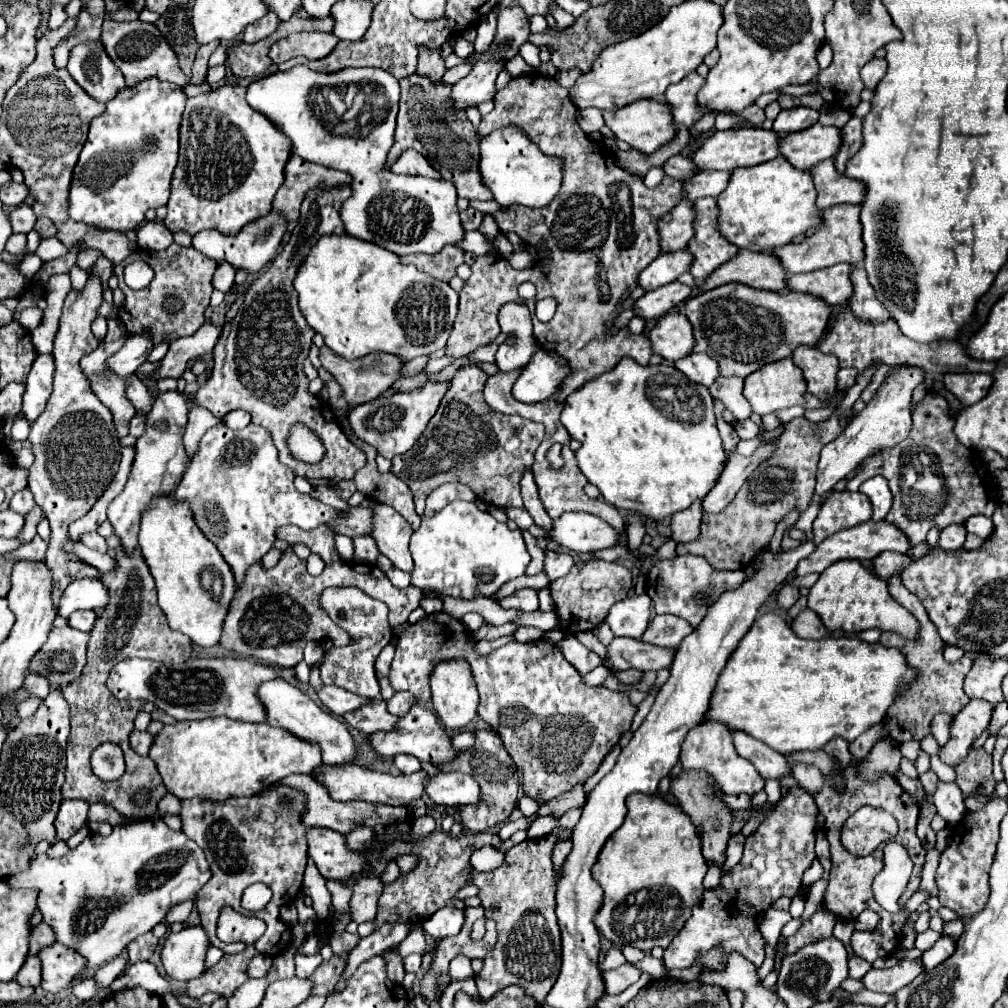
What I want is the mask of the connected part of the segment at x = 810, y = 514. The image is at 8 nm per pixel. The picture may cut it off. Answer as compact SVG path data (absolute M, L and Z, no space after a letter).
M812 502L810 508L808 508L808 510L798 518L798 522L796 522L794 526L790 526L790 528L796 528L796 530L800 530L800 532L804 532L804 534L812 532L812 522L814 522L818 510L820 510L820 504L818 504L818 502Z

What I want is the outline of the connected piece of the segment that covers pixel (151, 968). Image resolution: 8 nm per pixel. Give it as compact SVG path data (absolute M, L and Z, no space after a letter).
M136 962L136 964L130 964L122 976L118 976L112 984L110 984L110 990L112 992L120 992L120 990L128 990L128 988L144 988L148 992L154 992L154 994L164 994L164 992L172 992L176 994L176 990L168 984L168 980L164 980L156 966L150 964L150 962Z

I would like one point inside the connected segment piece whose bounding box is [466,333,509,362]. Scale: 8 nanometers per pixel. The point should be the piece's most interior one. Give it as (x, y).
(487, 354)

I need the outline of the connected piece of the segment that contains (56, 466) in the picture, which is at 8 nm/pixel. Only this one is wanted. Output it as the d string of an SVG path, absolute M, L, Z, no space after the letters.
M90 278L82 292L70 290L62 316L60 316L52 352L55 364L54 388L48 398L46 410L38 420L32 422L32 430L28 440L34 446L34 464L28 474L28 488L34 494L36 504L46 512L46 518L52 528L52 536L48 542L46 564L52 572L52 602L54 610L58 608L58 600L64 588L72 580L80 580L84 576L100 576L100 572L92 566L70 560L62 552L62 544L68 540L68 524L84 516L94 502L104 494L112 476L116 474L120 462L120 442L114 432L114 422L110 410L92 394L88 380L80 370L80 358L96 350L102 342L94 338L90 324L96 318L96 310L102 302L102 284L96 278Z

